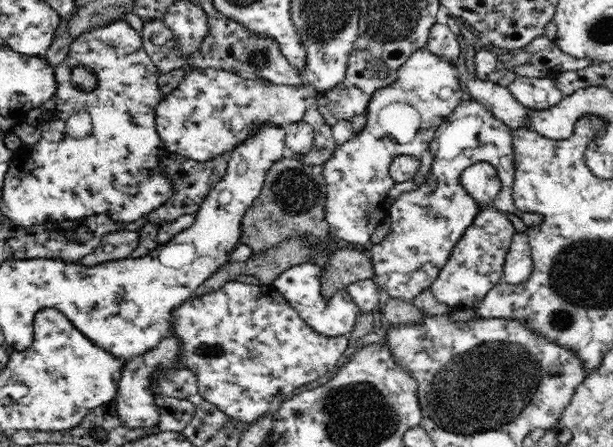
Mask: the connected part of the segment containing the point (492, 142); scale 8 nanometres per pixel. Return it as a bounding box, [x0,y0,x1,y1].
[370,99,542,300]

